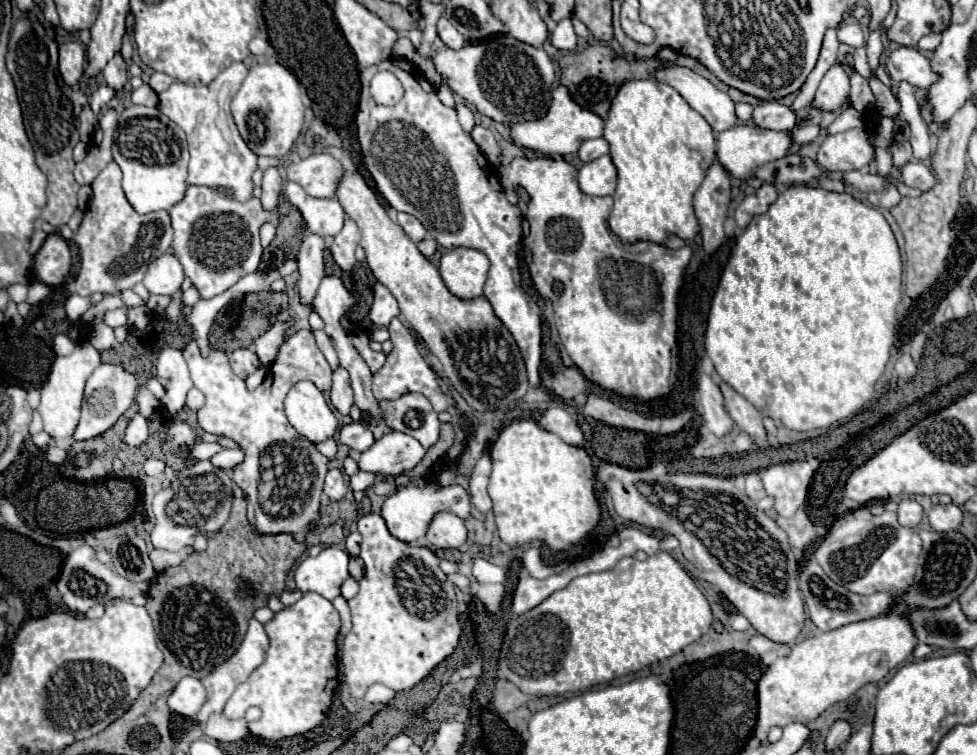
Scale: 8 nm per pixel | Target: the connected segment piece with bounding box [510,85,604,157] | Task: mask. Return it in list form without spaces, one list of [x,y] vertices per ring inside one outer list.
[[[558,85],[556,89],[552,89],[552,103],[550,103],[548,113],[536,121],[524,121],[524,123],[510,125],[510,139],[514,145],[520,145],[524,149],[530,149],[546,157],[570,155],[578,151],[582,141],[602,137],[602,127],[604,127],[604,121],[598,115],[590,111],[582,111],[582,107],[578,107],[570,99],[570,93],[566,91],[566,87]]]

